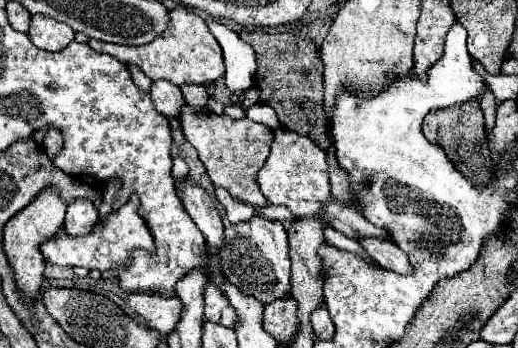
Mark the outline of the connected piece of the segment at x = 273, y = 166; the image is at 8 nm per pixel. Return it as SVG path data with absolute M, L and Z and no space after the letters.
M278 128L274 132L274 142L270 148L270 156L266 158L264 166L258 170L256 182L260 186L260 192L266 196L266 200L274 206L286 206L296 218L308 218L318 216L326 220L334 230L340 230L342 234L356 238L356 236L376 236L376 238L388 238L388 232L382 228L372 226L358 210L358 206L346 206L332 200L330 192L330 178L328 178L328 162L326 162L326 150L318 144L314 144L310 138L300 136L292 130Z

